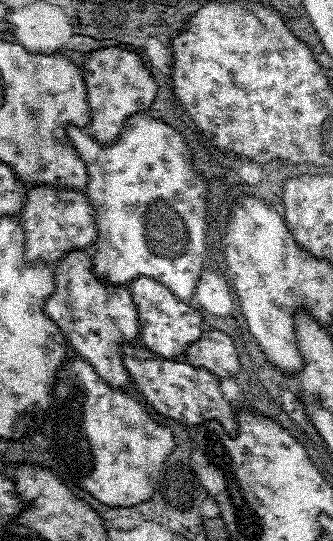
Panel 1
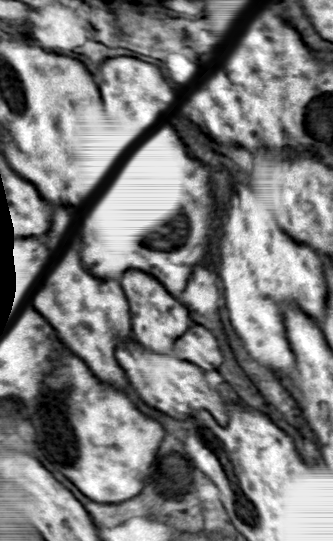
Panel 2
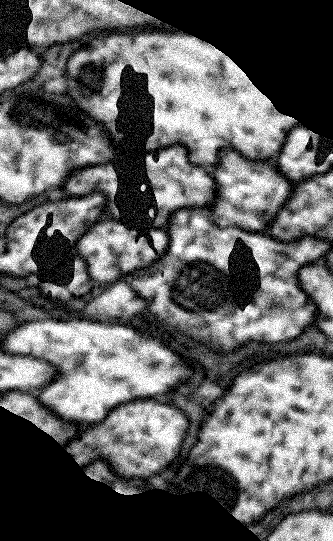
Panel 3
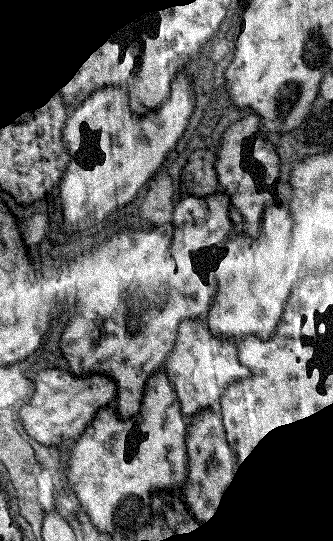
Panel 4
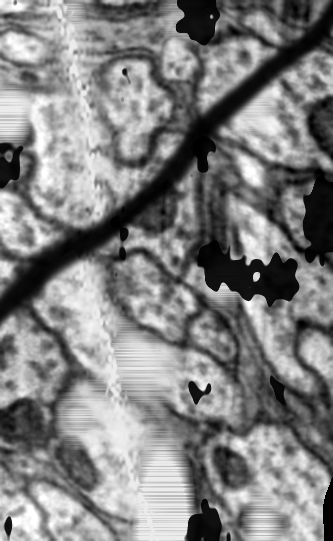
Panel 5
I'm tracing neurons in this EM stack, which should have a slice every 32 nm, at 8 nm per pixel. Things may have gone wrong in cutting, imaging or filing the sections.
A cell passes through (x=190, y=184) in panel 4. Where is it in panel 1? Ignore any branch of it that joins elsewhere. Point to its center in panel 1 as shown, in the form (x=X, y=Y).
(x=215, y=351)

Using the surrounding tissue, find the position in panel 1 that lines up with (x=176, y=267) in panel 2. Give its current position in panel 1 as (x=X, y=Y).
(x=184, y=274)

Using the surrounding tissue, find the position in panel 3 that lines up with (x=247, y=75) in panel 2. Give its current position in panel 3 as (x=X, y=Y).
(x=283, y=435)

